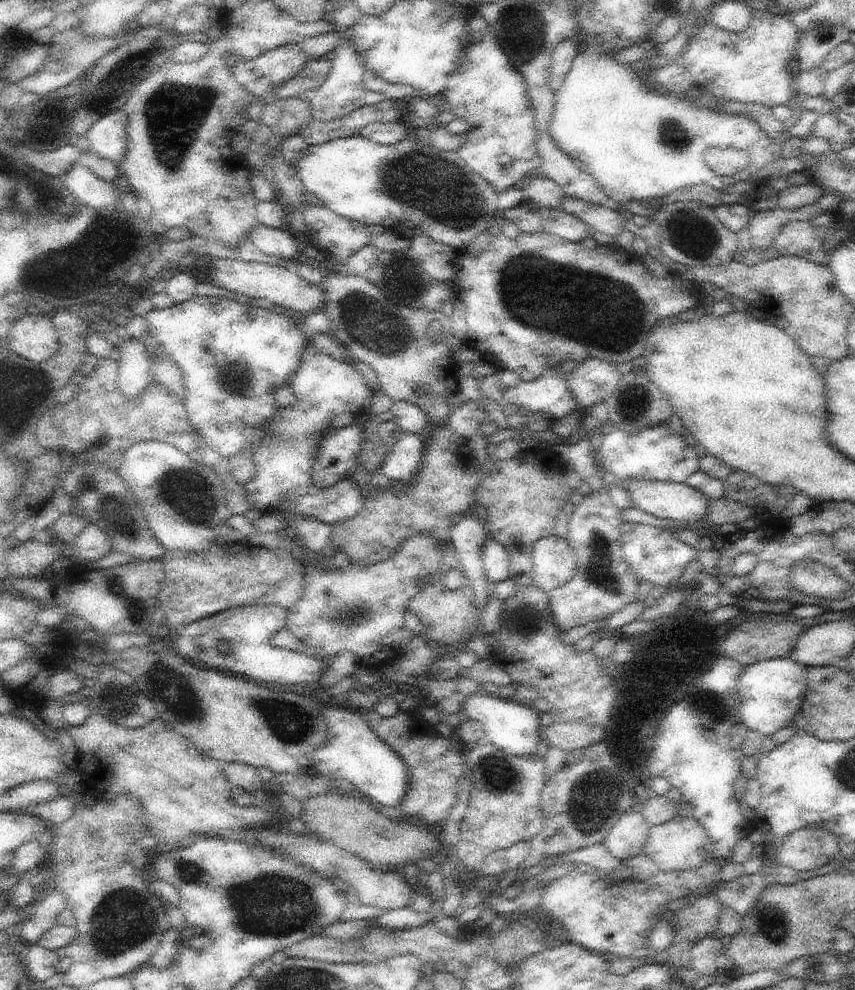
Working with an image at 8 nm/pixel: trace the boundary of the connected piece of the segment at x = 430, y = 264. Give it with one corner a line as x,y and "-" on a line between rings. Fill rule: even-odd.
425,234
413,236
413,238
409,238
409,242
411,242
409,250
419,258
419,264
433,278
433,282
445,284
447,280
451,280
455,276
453,262
457,258
457,252
451,246
433,242

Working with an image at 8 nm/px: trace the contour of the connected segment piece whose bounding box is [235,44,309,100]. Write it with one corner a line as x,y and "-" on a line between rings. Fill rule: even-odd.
289,44
247,60
245,66
239,62
239,68
235,68
235,78
241,86
245,86
245,90
253,94
253,98
265,100
271,88
277,88
283,82
291,80
303,70
307,62
309,58
301,46

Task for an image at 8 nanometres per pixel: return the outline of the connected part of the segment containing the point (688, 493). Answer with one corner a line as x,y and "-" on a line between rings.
633,482
623,488
635,508
657,518
677,522
697,522
711,510
711,500
689,484
673,482

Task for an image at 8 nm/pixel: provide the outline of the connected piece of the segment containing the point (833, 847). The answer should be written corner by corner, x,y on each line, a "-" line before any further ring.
803,828
791,832
779,846
779,864
797,872
813,872
839,854
837,836
821,828

